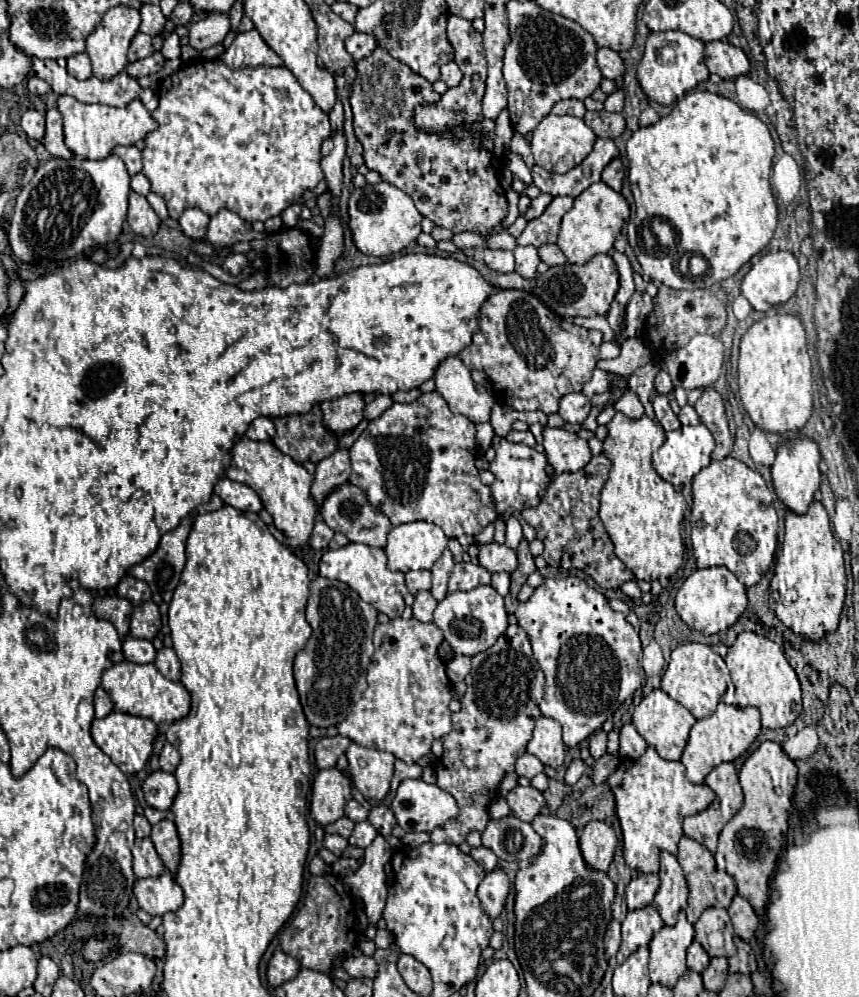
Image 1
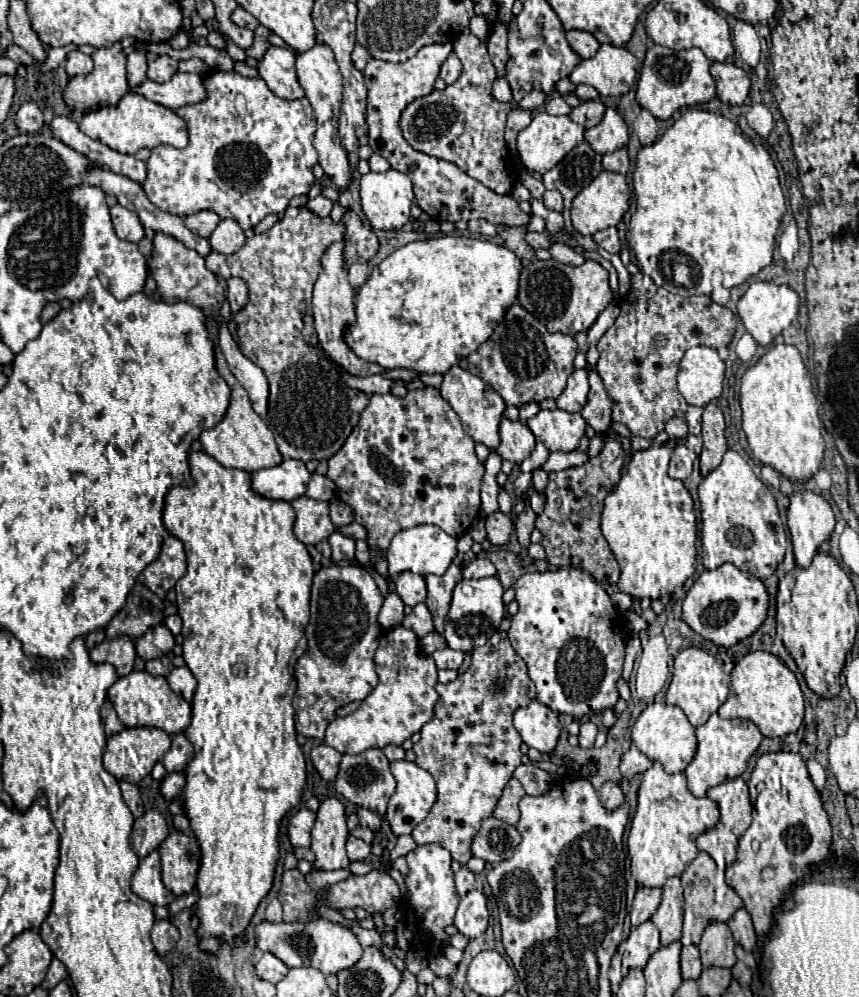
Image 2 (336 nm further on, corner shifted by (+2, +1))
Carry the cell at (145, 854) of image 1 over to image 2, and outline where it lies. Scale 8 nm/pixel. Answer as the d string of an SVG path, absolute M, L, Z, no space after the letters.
M149 810L141 818L135 820L131 832L131 846L139 858L145 858L151 850L155 850L169 836L167 820L157 812Z

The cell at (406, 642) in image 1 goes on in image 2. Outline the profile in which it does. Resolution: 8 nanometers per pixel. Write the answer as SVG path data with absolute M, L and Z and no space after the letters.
M397 626L385 632L375 654L375 672L379 676L377 688L361 702L359 710L349 716L335 718L325 732L323 744L341 754L359 754L367 748L385 748L387 744L401 746L411 734L419 732L425 722L433 718L437 704L437 666L431 656L421 656L417 634Z

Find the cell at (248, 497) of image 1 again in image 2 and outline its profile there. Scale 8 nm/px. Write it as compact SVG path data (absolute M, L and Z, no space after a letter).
M283 460L273 468L253 474L253 490L271 500L295 500L305 494L311 472L301 460Z

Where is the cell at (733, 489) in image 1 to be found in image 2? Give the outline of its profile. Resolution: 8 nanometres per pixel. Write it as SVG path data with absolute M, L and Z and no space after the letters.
M727 450L723 462L699 484L701 520L703 520L703 564L713 570L725 562L765 580L779 562L783 562L787 534L771 490L755 476L751 464L733 450Z

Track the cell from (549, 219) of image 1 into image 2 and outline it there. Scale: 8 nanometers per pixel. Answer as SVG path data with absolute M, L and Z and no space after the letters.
M545 190L543 204L545 204L545 208L555 210L555 212L563 210L563 198L561 198L561 194L557 190Z

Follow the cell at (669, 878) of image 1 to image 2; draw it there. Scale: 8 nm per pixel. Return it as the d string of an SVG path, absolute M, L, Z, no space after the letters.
M669 878L663 886L663 900L657 912L651 916L651 922L661 932L661 946L669 946L681 938L683 922L683 886L679 878Z

